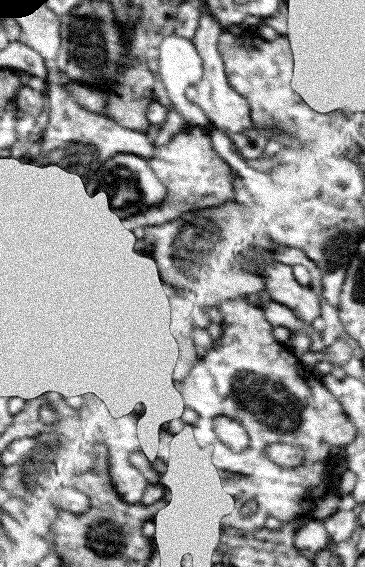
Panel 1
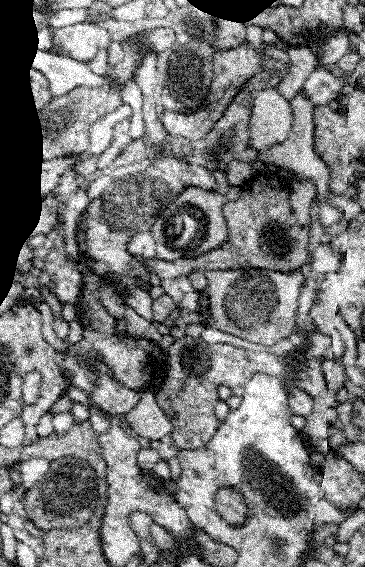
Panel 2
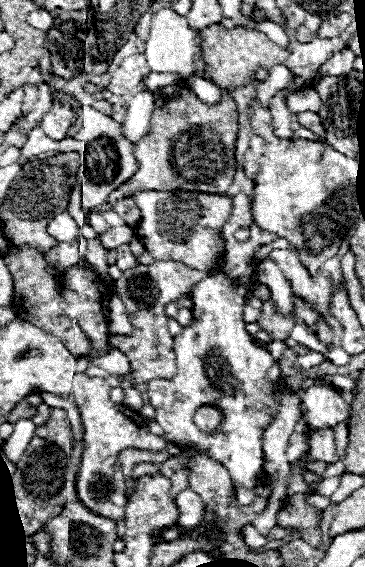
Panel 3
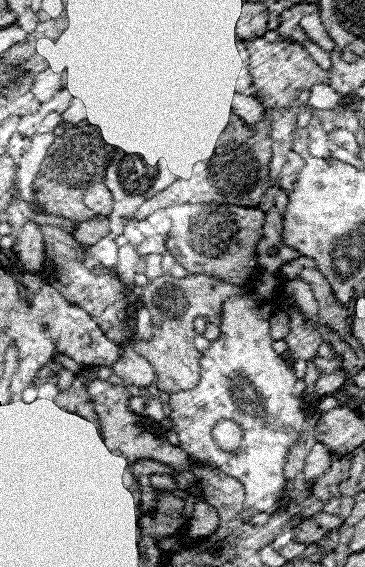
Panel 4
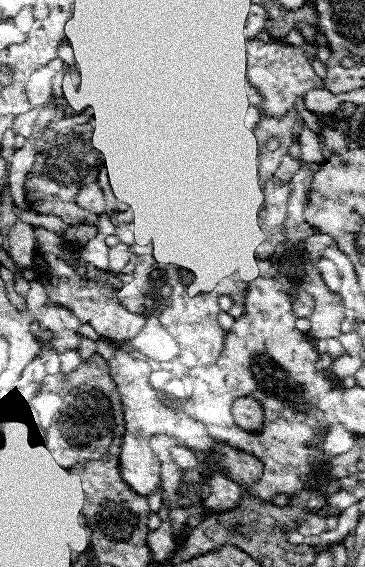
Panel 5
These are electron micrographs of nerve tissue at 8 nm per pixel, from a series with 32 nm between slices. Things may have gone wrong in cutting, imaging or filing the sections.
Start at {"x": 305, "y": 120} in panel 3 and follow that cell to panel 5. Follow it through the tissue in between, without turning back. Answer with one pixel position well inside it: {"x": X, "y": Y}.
{"x": 336, "y": 142}

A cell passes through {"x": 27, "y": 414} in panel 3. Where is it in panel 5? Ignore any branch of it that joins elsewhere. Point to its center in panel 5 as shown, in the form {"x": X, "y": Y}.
{"x": 73, "y": 342}

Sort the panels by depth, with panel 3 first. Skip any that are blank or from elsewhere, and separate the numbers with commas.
3, 4, 5, 2, 1

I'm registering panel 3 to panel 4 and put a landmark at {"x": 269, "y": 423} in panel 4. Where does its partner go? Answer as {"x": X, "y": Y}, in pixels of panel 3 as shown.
{"x": 248, "y": 407}

